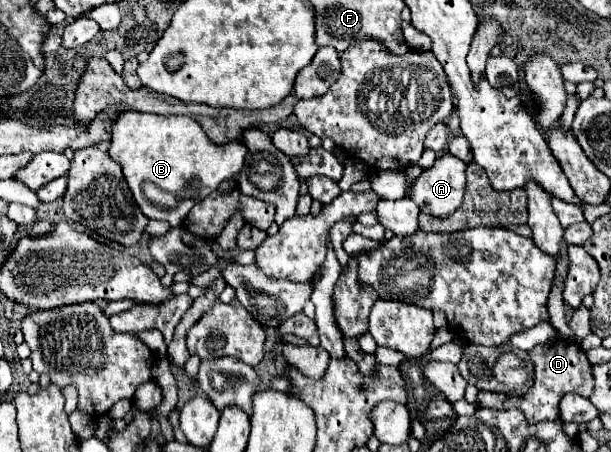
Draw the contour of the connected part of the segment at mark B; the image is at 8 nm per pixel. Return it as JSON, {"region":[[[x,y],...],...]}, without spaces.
{"region":[[[130,110],[118,116],[108,154],[122,164],[124,178],[146,218],[182,226],[194,204],[242,170],[248,150],[240,140],[226,146],[212,144],[190,116],[156,116]]]}

